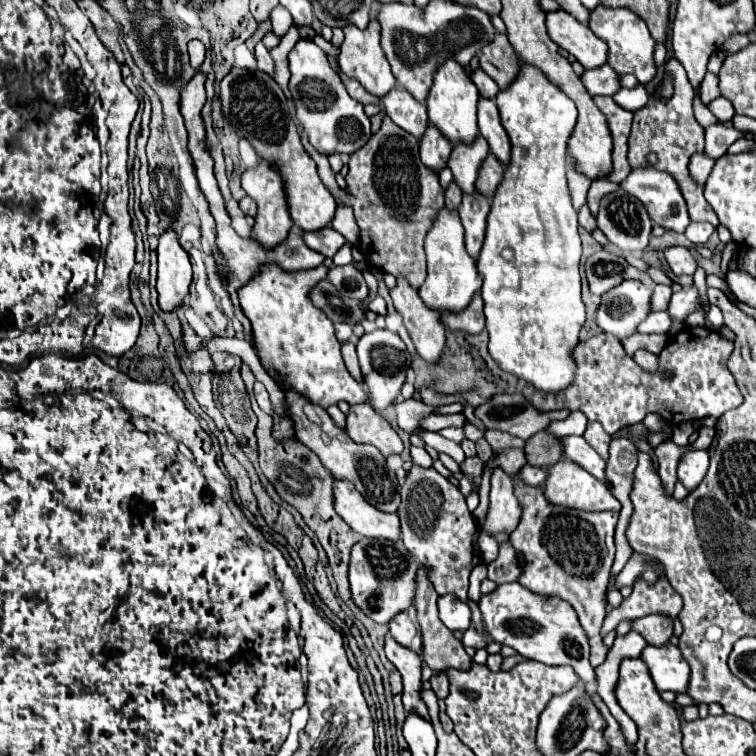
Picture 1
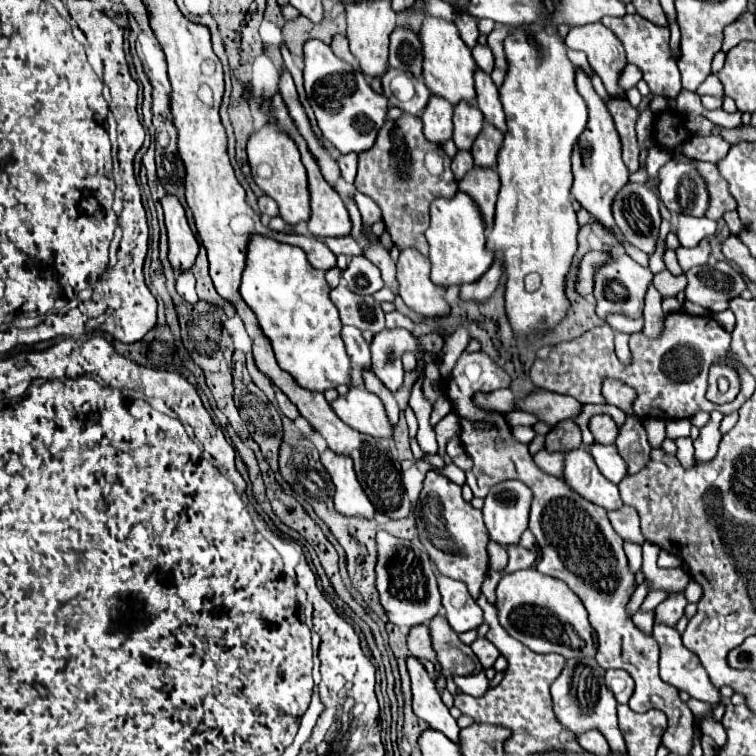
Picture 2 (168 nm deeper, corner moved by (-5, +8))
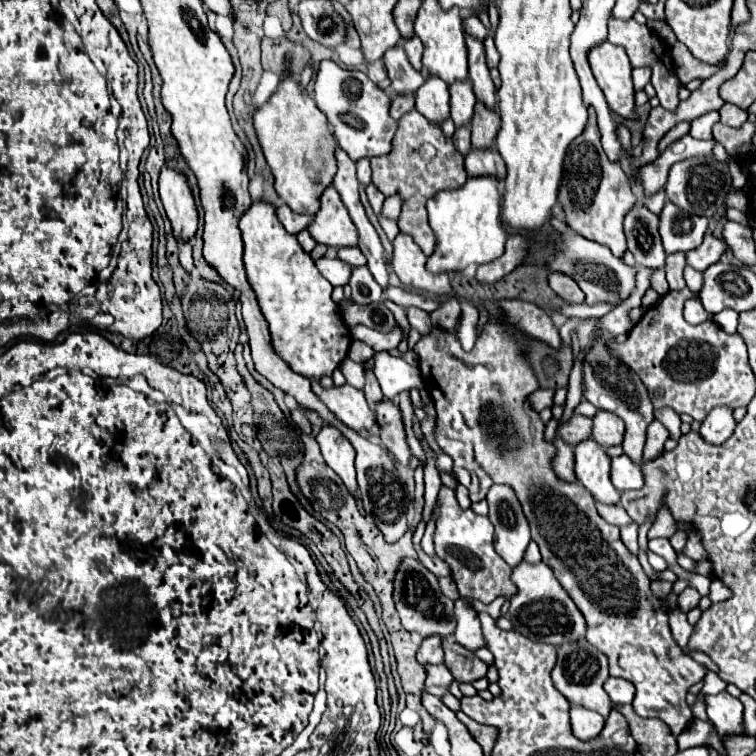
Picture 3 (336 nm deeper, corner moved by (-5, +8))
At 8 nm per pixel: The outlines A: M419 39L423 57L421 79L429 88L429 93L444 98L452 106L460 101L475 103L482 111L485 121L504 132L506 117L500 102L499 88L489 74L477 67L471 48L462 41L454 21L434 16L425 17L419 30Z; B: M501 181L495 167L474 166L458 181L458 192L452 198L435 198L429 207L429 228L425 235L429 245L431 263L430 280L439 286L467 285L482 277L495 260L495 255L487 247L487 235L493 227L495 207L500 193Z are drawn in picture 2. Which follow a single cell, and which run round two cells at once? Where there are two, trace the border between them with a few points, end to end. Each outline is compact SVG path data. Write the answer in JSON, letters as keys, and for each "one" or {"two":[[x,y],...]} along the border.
{"A":{"two":[[476,66],[473,71],[475,102]]},"B":{"two":[[459,191],[467,193],[479,207],[488,231]]}}

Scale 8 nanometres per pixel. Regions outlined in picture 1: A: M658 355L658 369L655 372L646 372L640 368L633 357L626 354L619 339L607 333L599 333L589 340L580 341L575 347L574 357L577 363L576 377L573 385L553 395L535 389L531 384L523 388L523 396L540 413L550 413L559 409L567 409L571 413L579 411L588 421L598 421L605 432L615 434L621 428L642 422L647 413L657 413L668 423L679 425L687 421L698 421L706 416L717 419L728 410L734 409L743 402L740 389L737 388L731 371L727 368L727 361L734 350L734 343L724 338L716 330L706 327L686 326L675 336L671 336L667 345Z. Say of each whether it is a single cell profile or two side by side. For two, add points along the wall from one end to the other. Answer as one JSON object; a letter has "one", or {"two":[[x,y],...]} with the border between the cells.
{"A":"one"}

